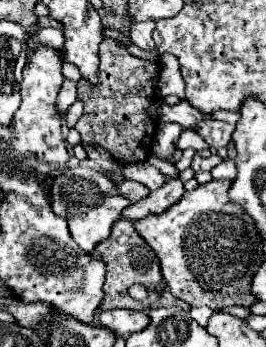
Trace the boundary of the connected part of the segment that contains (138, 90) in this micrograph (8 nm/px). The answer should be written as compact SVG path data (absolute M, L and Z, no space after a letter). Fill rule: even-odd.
M103 37L99 57L99 85L89 85L85 79L77 81L77 99L83 101L83 115L75 129L81 133L81 143L107 149L113 159L123 165L145 161L157 131L157 123L149 117L147 107L153 103L153 95L157 93L159 65L137 59L109 37Z

